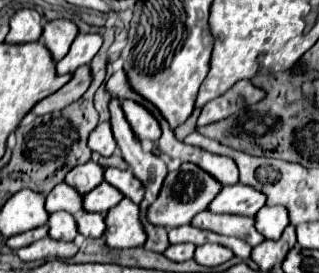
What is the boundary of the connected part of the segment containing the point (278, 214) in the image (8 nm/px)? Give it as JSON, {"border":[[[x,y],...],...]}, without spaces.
{"border":[[[263,207],[255,215],[255,227],[265,239],[279,239],[283,229],[289,225],[289,215],[285,207]]]}

